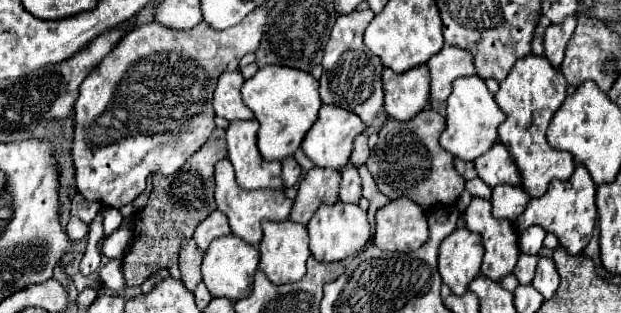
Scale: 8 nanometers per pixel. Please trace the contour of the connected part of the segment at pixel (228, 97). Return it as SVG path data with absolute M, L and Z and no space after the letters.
M226 71L220 75L216 93L214 93L214 101L212 101L218 117L224 117L228 121L254 119L254 113L244 105L242 95L240 95L242 83L244 83L244 79L242 79L240 71Z

